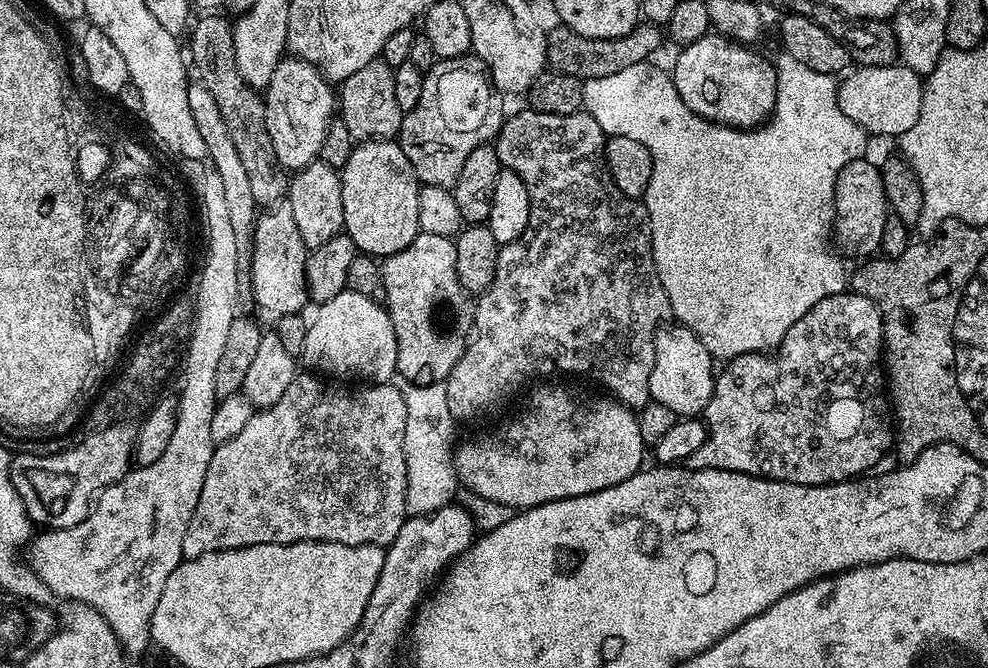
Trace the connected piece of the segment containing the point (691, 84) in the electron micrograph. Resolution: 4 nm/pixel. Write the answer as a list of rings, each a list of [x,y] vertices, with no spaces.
[[[709,34],[698,38],[693,44],[683,45],[679,49],[680,57],[676,60],[676,65],[670,68],[670,75],[674,86],[678,90],[678,94],[682,98],[682,102],[686,102],[686,106],[690,106],[690,110],[694,110],[694,114],[698,114],[702,118],[712,121],[714,124],[726,124],[730,128],[743,128],[745,130],[755,128],[764,123],[772,115],[772,111],[776,109],[776,65],[771,59],[767,60],[760,52],[755,52],[755,47],[749,46],[744,42],[737,42],[735,40],[729,40],[727,36],[721,36],[719,34]]]

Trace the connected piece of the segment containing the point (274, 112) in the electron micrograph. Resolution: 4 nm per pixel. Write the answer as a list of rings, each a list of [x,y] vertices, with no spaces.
[[[285,58],[278,62],[274,78],[263,89],[264,109],[266,110],[266,130],[274,146],[276,161],[285,170],[299,170],[317,159],[322,150],[322,138],[326,138],[328,126],[338,108],[338,96],[333,85],[323,75],[304,60]]]

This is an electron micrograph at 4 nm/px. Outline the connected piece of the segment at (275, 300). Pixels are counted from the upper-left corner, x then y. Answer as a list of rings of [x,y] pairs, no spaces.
[[[272,206],[267,210],[261,211],[256,217],[256,226],[254,229],[254,247],[252,254],[252,266],[250,275],[252,275],[252,296],[256,299],[257,304],[264,312],[273,312],[273,317],[279,318],[282,316],[295,316],[303,313],[304,307],[309,307],[310,301],[308,298],[308,283],[306,282],[306,266],[308,265],[308,253],[310,249],[302,242],[302,234],[298,234],[298,222],[294,222],[294,214],[287,206]]]

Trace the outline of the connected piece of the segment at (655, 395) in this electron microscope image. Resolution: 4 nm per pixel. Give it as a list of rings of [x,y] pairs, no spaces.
[[[661,327],[656,333],[654,370],[650,370],[650,394],[652,400],[669,407],[678,418],[696,418],[712,400],[712,391],[717,391],[718,380],[712,372],[714,358],[706,346],[690,328]]]

